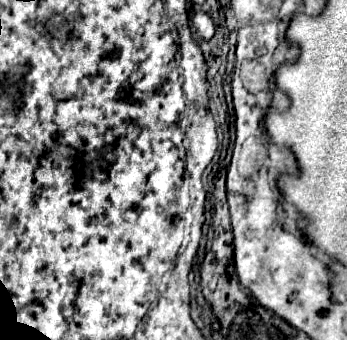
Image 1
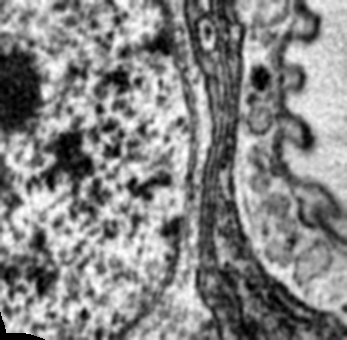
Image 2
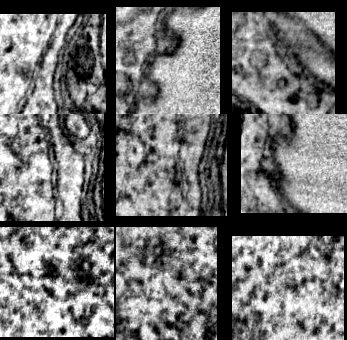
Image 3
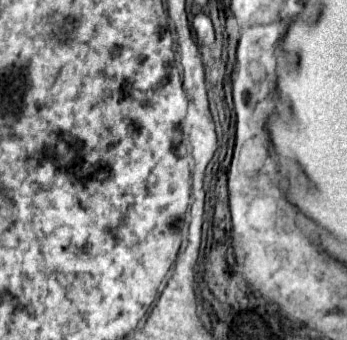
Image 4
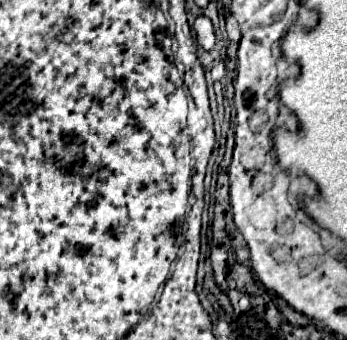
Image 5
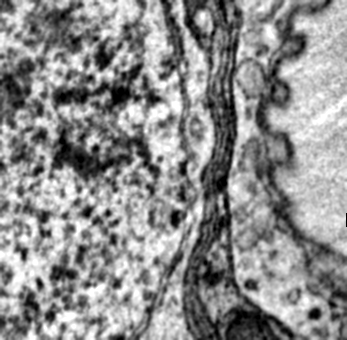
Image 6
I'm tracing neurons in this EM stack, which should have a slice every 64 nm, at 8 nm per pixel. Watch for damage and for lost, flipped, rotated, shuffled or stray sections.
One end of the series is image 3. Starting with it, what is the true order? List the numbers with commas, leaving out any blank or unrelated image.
3, 6, 1, 4, 5, 2

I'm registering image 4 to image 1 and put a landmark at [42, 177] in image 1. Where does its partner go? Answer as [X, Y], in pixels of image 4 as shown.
[42, 177]

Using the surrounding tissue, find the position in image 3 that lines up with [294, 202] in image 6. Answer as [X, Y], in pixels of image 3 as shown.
[303, 188]

